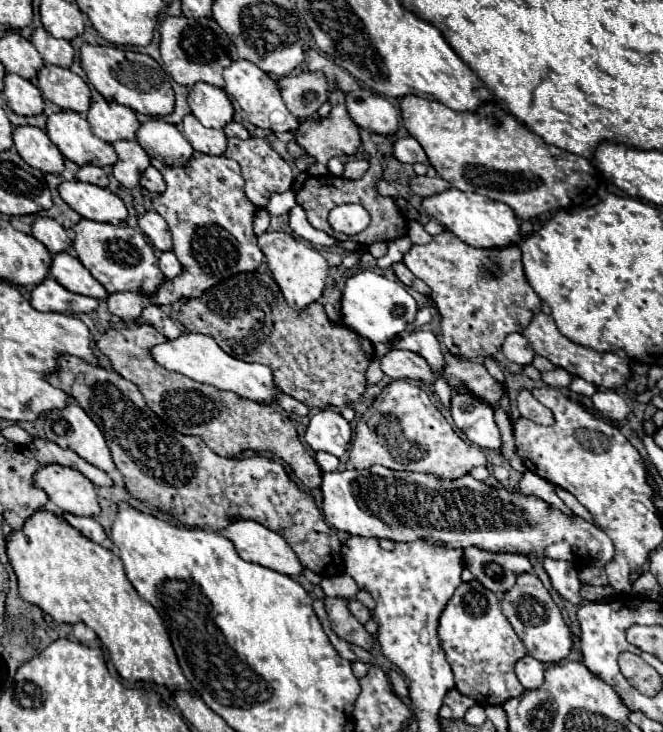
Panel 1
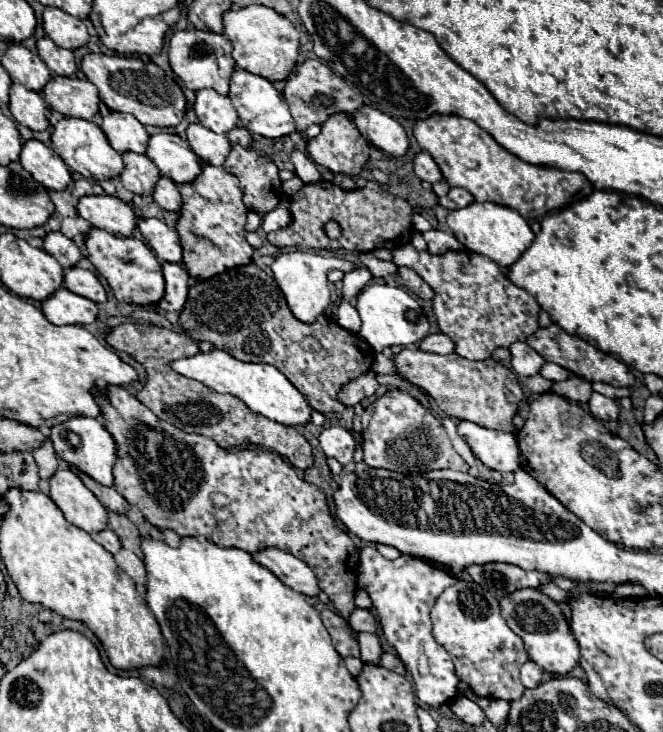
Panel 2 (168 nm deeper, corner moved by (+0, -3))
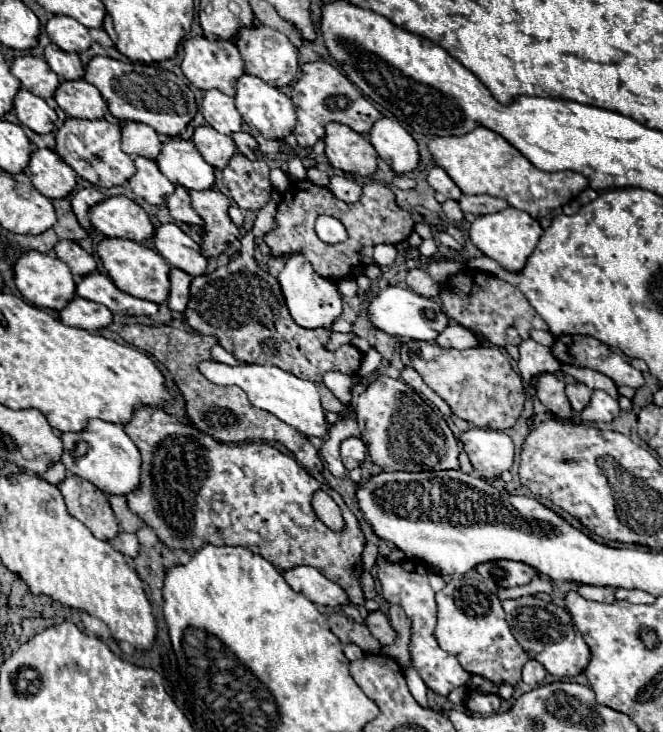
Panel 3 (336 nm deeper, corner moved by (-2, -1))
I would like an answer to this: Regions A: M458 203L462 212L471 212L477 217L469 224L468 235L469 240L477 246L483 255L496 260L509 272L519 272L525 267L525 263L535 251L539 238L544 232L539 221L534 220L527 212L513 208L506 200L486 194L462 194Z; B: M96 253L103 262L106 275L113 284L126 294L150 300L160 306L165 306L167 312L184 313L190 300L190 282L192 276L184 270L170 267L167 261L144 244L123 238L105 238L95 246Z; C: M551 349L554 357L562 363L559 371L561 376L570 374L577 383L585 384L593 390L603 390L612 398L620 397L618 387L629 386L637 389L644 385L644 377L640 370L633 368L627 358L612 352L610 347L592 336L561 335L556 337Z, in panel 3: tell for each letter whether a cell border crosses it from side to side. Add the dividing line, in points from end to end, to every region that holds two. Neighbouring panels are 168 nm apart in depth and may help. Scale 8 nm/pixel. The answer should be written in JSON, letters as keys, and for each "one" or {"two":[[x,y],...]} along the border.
{"A":{"two":[[509,205],[503,209],[476,216]]},"B":{"two":[[170,267],[168,271],[169,291],[164,303],[165,305]]},"C":{"two":[[562,363],[569,362],[572,365],[600,371],[618,386]]}}

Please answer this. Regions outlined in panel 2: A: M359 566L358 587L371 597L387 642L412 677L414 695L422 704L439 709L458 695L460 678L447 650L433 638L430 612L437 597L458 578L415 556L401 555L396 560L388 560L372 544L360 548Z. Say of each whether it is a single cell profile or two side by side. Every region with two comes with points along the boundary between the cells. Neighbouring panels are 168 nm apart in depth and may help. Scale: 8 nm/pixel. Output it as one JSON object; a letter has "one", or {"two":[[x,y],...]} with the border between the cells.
{"A":"one"}

